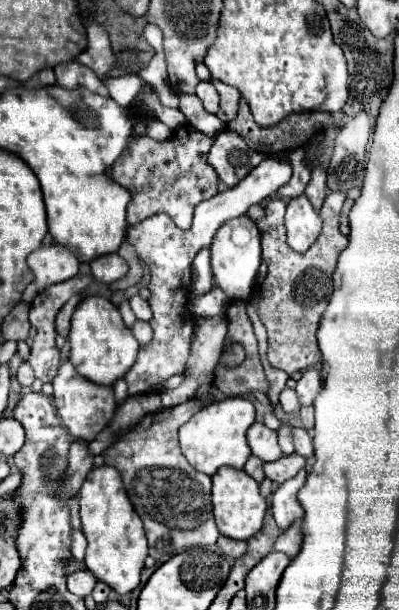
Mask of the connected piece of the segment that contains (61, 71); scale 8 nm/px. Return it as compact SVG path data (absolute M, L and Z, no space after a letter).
M70 61L70 63L64 63L64 65L56 65L54 67L54 73L56 73L56 79L58 79L58 85L66 87L66 89L78 89L78 87L84 87L96 95L102 95L102 97L110 97L104 83L98 79L98 75L94 75L94 71L90 71L88 67L80 65L78 61Z

